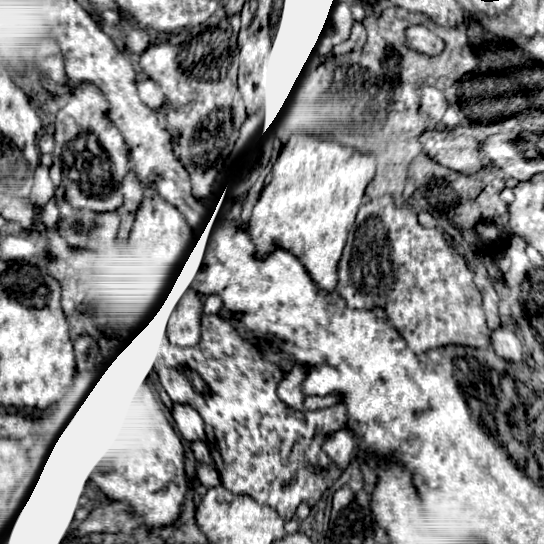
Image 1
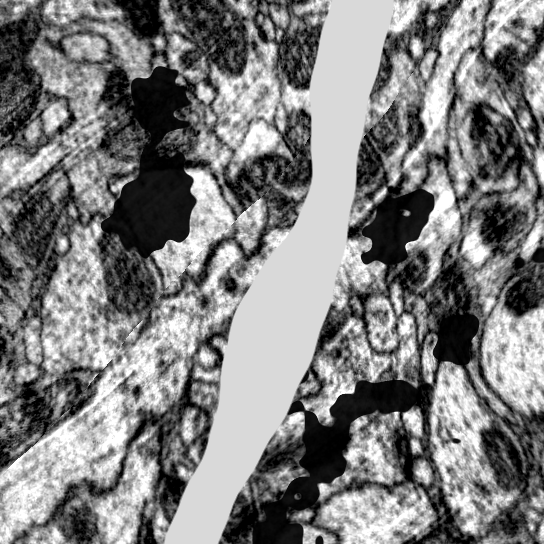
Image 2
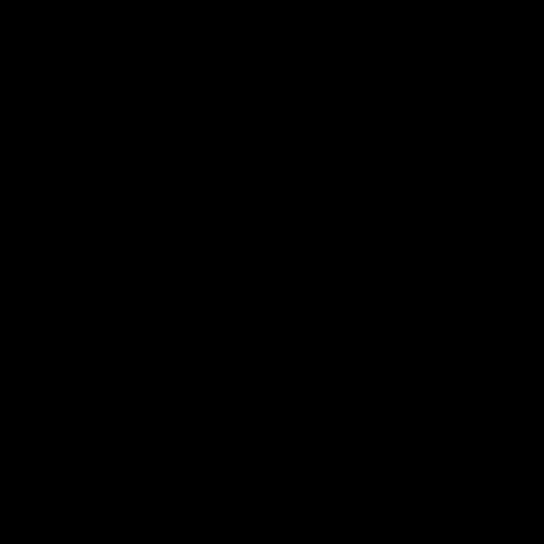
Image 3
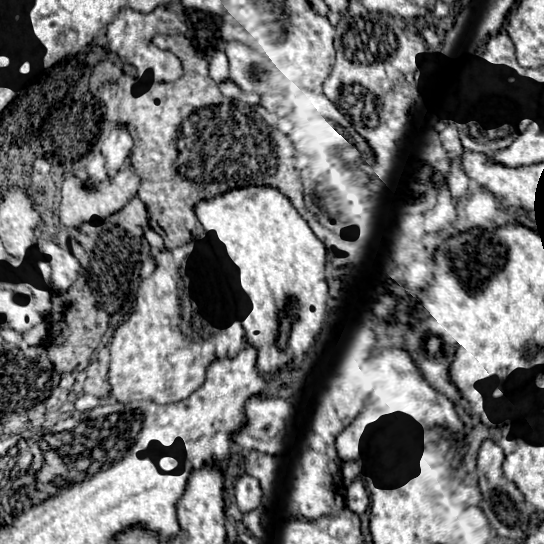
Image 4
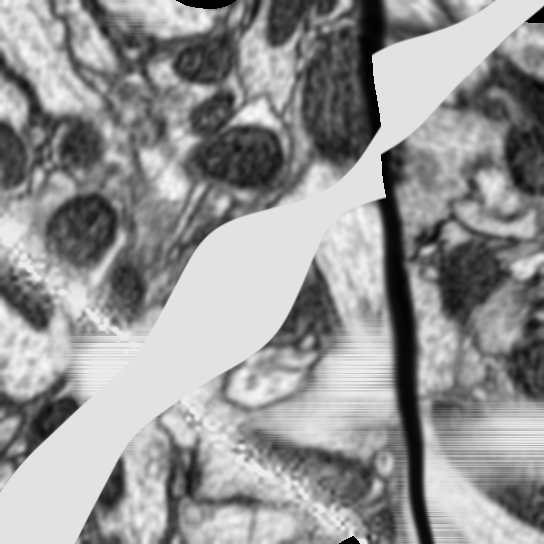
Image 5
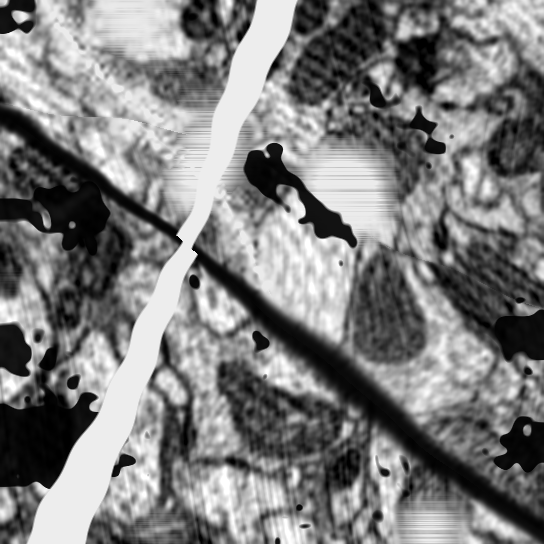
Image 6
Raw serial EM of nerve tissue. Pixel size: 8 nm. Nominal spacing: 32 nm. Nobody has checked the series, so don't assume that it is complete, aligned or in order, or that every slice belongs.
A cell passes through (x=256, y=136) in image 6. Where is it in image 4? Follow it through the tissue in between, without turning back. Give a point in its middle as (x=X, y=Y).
(x=376, y=54)

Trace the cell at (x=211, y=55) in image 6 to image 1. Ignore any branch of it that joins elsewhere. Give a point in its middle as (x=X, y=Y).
(x=235, y=4)

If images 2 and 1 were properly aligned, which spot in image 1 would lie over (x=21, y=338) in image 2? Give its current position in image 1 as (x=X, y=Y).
(x=499, y=298)

